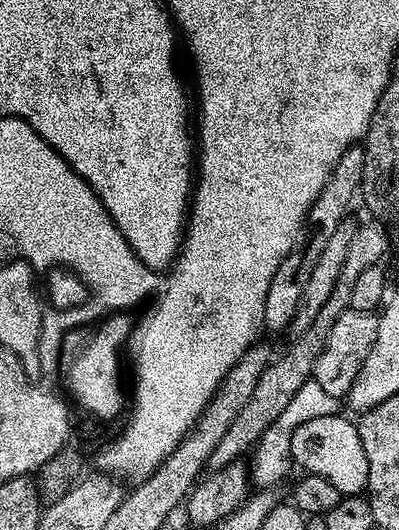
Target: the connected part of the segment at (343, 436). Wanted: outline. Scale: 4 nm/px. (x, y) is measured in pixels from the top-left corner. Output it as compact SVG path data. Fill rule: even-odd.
M337 412L330 416L318 416L314 420L306 420L298 428L294 428L294 436L290 440L290 452L293 463L301 466L304 474L322 476L338 488L341 496L356 496L365 489L364 453L357 423L343 418Z

